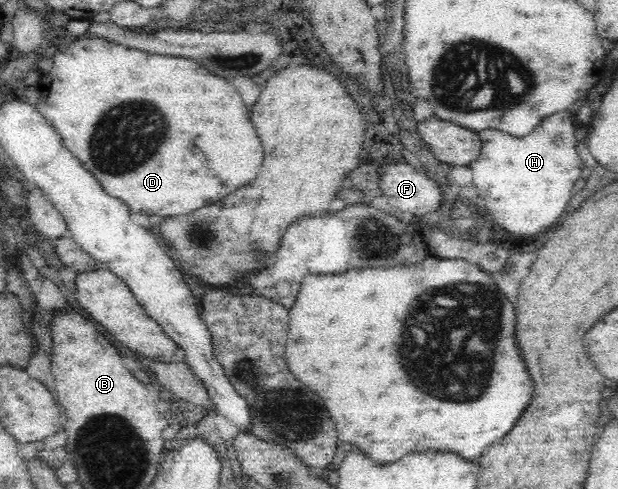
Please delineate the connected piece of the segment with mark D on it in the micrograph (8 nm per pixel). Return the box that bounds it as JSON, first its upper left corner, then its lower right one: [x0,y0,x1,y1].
[36,37,263,218]

